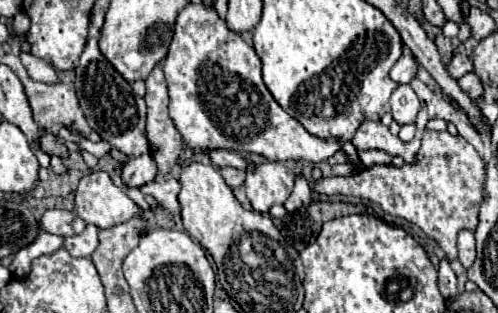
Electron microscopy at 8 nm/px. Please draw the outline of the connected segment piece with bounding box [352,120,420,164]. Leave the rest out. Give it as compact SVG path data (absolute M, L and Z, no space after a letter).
M362 122L352 144L356 150L384 150L390 156L402 156L406 164L416 164L416 156L420 150L419 135L412 142L402 142L398 136L392 136L390 130L382 122Z

